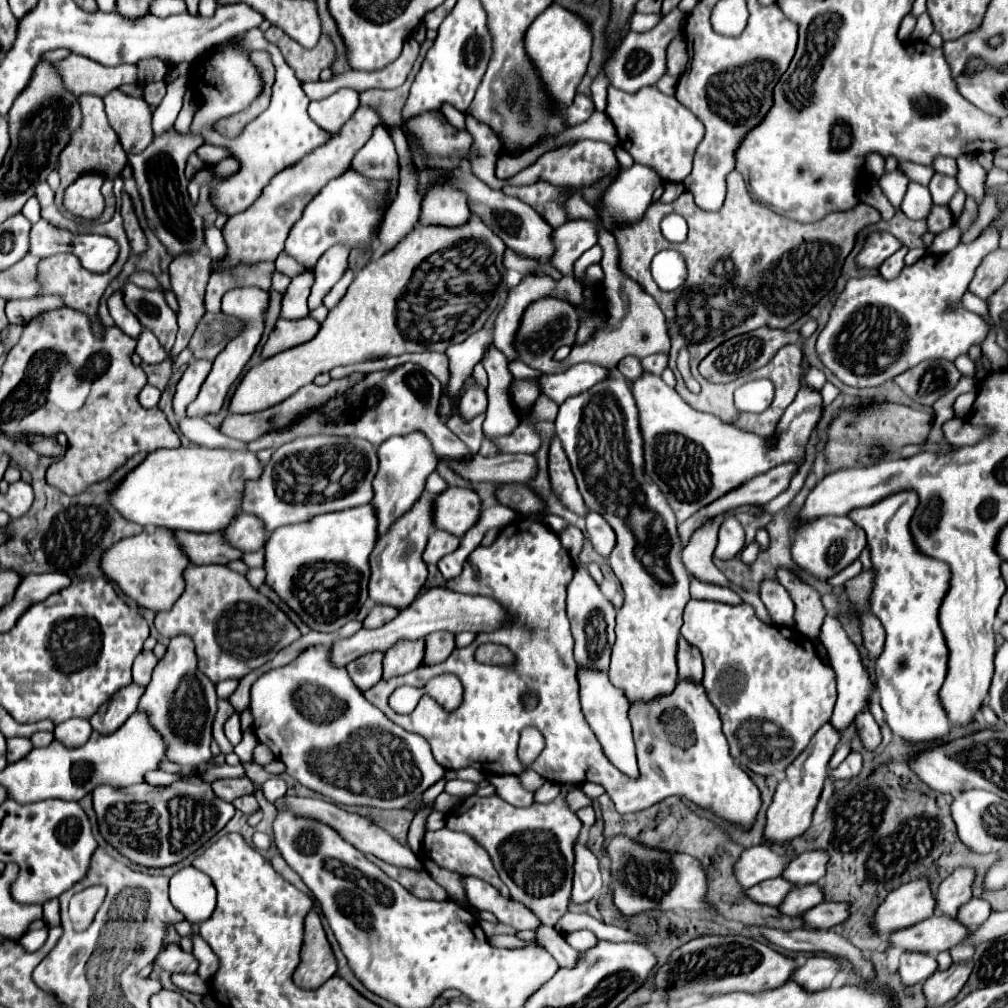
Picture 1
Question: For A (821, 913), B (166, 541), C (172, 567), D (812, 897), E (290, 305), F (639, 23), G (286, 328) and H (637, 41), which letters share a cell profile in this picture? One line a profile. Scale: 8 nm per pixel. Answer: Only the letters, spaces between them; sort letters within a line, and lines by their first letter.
A
B C
D
E
F
G
H

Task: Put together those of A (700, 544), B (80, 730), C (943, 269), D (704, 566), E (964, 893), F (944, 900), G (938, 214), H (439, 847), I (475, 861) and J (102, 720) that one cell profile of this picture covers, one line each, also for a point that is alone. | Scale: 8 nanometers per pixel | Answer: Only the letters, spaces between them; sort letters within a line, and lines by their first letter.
A D
B
C
E F
G
H I
J

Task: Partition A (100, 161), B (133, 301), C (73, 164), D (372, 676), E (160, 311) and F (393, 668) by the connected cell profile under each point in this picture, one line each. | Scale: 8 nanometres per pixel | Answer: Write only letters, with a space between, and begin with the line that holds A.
A C
B E
D
F

